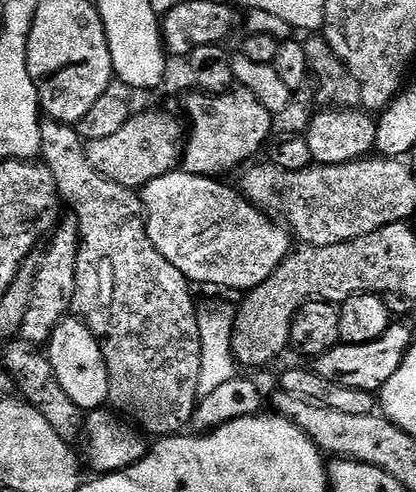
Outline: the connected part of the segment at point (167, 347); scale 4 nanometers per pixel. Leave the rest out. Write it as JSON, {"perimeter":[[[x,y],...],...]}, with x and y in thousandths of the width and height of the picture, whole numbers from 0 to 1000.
{"perimeter":[[[101,240],[94,262],[94,303],[99,305],[94,323],[113,343],[123,343],[123,360],[132,364],[132,384],[139,407],[168,421],[173,443],[183,445],[195,467],[195,504],[185,524],[185,545],[180,547],[180,604],[175,606],[173,638],[195,654],[207,657],[214,673],[233,689],[233,699],[243,711],[243,736],[248,740],[248,762],[257,772],[260,825],[279,841],[298,848],[313,862],[327,864],[351,886],[404,888],[438,882],[457,866],[462,843],[471,837],[478,813],[478,750],[483,748],[483,687],[478,685],[478,652],[474,650],[476,618],[464,618],[464,591],[459,573],[401,530],[356,480],[351,447],[341,435],[339,398],[317,380],[276,376],[276,368],[257,368],[257,360],[238,360],[228,343],[219,343],[219,331],[209,327],[204,309],[204,285],[185,268],[183,256],[159,254],[120,242]]]}

